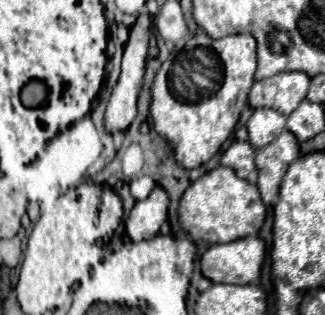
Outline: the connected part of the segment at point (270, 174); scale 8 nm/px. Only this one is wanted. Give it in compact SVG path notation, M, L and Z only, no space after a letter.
M288 130L282 132L272 144L256 150L256 164L260 170L258 190L264 204L276 204L280 182L288 170L288 166L298 158L300 144L296 136Z

